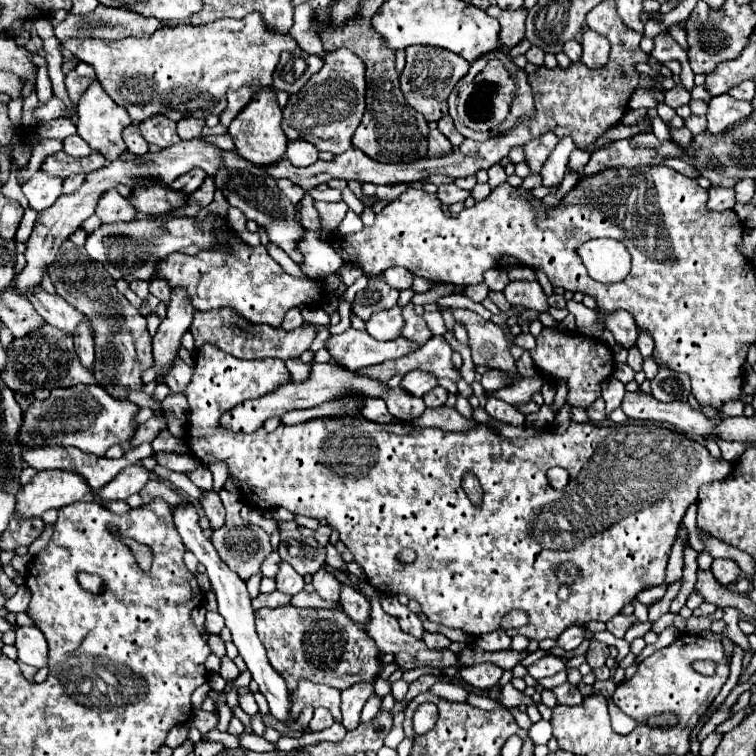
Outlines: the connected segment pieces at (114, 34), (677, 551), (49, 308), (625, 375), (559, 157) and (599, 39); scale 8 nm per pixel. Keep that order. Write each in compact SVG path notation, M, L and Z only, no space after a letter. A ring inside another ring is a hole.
M98 5L92 13L72 15L56 25L54 35L64 41L68 37L98 37L98 39L124 39L124 37L150 37L162 23L154 17L142 17L128 9L114 9Z
M676 541L676 545L672 547L672 553L670 553L670 559L668 559L668 569L666 569L666 585L672 583L672 581L678 581L682 577L682 541Z
M38 287L34 293L30 293L28 295L28 301L44 317L44 321L48 325L58 327L58 329L70 333L70 337L74 337L74 329L80 323L90 323L66 299L62 299L60 295L48 295L42 287Z
M616 363L614 367L614 377L622 383L628 383L634 379L634 369L628 363Z
M570 137L560 139L560 142L552 151L552 155L548 157L548 161L544 163L544 167L542 167L542 171L540 171L540 175L542 175L546 187L562 183L568 157L570 157L570 153L572 153L575 148L575 144Z
M588 29L584 35L582 35L582 47L584 47L584 53L582 53L582 63L586 67L602 67L606 65L608 61L608 51L610 51L610 43L606 37L594 33L592 29Z

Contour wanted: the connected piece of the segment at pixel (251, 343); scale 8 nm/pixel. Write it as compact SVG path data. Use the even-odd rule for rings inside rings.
M212 309L212 311L196 311L194 313L194 321L190 325L190 333L194 335L196 341L196 349L200 349L202 345L214 345L234 357L240 359L264 359L264 357L276 357L282 361L288 359L296 359L300 357L314 339L314 327L312 325L304 325L292 331L286 331L282 327L272 327L272 325L252 325L250 321L246 321L246 317L242 317L240 313L236 313L234 309Z

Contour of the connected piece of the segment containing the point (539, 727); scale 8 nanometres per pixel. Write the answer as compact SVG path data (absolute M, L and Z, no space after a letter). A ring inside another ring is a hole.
M538 721L538 723L532 723L532 727L528 729L528 735L530 739L536 743L536 745L546 745L548 739L552 737L552 725L550 721Z

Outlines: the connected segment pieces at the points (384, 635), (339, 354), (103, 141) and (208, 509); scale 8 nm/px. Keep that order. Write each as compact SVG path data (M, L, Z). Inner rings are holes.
M376 592L372 597L370 601L370 621L364 625L366 633L374 639L374 643L376 643L378 649L380 649L380 653L390 653L390 655L394 655L396 663L398 663L400 667L404 667L404 669L428 667L428 665L430 665L430 667L460 667L460 665L456 663L456 655L454 655L452 651L448 651L448 649L440 649L440 651L428 649L422 639L416 639L416 637L410 637L408 633L402 633L398 621L396 621L394 617L390 617L390 615L382 609L380 596L380 593Z
M350 327L348 331L330 337L326 347L330 349L332 359L338 365L356 371L362 367L384 363L388 359L400 359L408 353L414 353L422 345L414 345L414 341L406 337L398 337L394 341L382 343L372 339L366 331L356 331Z
M96 81L90 85L90 89L86 89L86 93L80 97L78 101L78 117L76 117L76 127L78 127L78 135L92 147L98 149L108 161L118 159L118 155L126 149L124 141L122 141L122 129L130 125L130 115L124 107L116 105L108 93L102 89L102 85L98 85Z
M212 489L210 491L202 491L202 497L200 497L198 503L202 505L206 517L210 519L212 529L218 529L218 527L224 525L226 511L224 511L224 505L222 505L222 501L220 501L220 497L218 497L216 491L212 491Z

